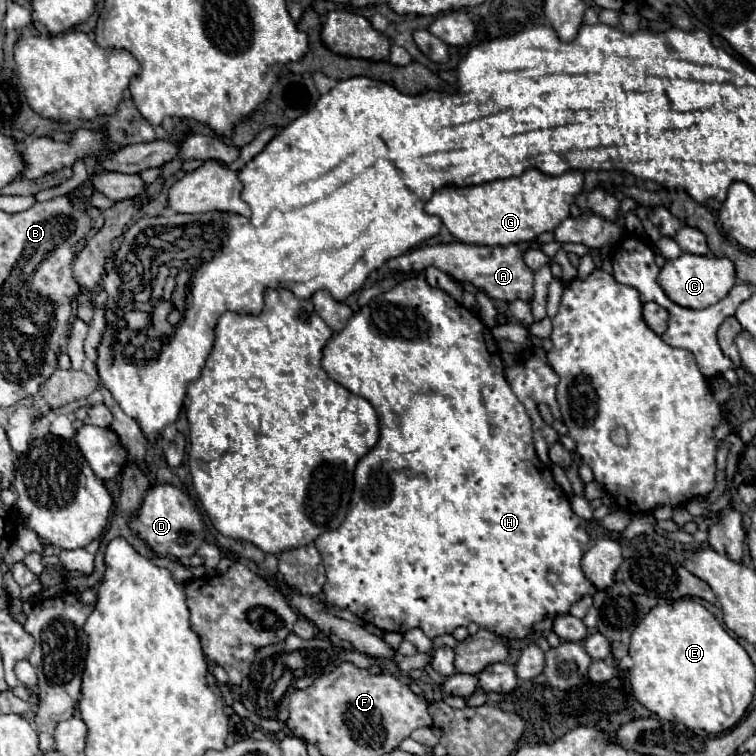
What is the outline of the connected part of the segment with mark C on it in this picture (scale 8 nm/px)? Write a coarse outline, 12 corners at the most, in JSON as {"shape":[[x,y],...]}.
{"shape":[[682,253],[658,271],[680,307],[718,303],[736,283],[730,259]]}

